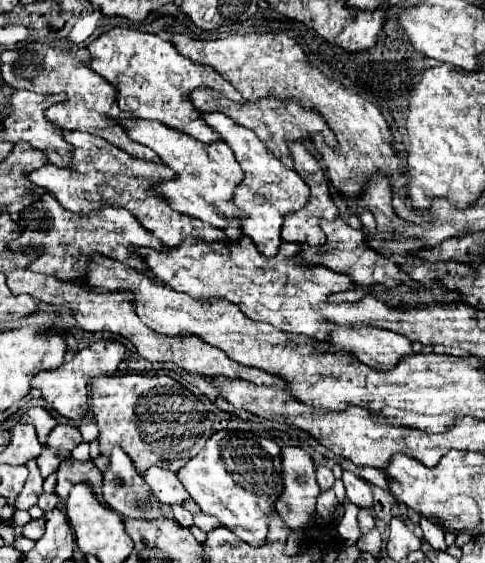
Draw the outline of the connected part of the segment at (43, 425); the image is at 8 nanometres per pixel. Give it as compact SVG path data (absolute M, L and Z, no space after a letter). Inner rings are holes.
M31 407L31 409L27 409L23 415L21 415L21 419L19 419L21 423L31 423L35 429L37 429L37 437L39 437L39 441L45 445L45 439L47 439L47 435L49 435L49 431L57 425L57 421L55 421L55 417L45 409L45 407Z

